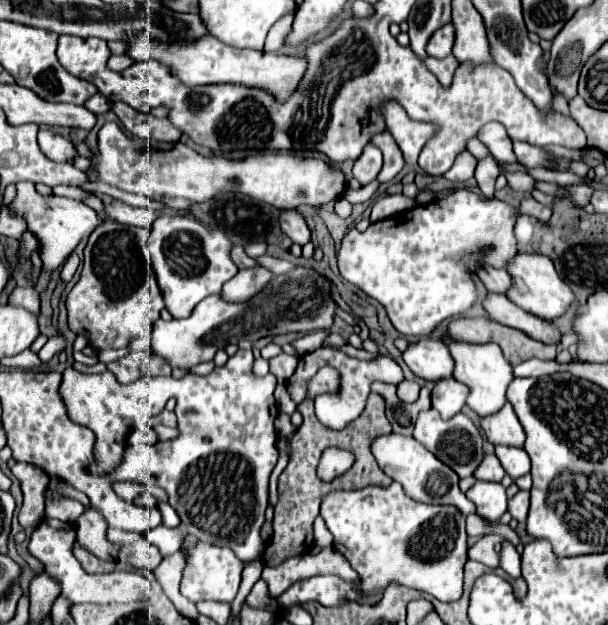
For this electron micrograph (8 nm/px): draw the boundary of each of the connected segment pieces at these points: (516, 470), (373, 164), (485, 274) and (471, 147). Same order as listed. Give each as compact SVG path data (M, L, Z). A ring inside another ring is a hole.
M500 444L500 446L496 446L496 456L502 462L506 474L512 476L514 480L530 472L530 458L528 458L526 450L522 450L522 448L512 448L512 446Z
M370 144L362 152L362 156L356 160L356 164L352 168L352 174L360 184L368 184L378 176L380 168L382 168L382 152L380 152L378 146Z
M482 268L478 272L478 278L484 282L484 286L490 292L496 292L496 294L506 294L508 292L508 286L512 286L512 276L506 270Z
M477 137L468 141L468 151L473 154L477 160L491 156L496 161L486 146Z

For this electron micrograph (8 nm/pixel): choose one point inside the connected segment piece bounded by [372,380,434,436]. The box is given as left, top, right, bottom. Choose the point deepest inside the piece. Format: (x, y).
(402, 416)

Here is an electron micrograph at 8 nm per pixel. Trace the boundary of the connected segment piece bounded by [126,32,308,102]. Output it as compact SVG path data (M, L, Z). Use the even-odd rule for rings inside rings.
M142 32L136 34L130 42L130 50L126 52L132 60L158 60L172 66L174 74L186 82L188 86L204 86L204 84L238 84L248 88L260 88L266 94L272 94L278 102L286 102L298 88L304 78L308 62L298 56L284 56L284 54L268 54L258 50L238 50L230 48L214 36L204 36L192 44L176 46L176 44L158 44L150 38L150 34Z

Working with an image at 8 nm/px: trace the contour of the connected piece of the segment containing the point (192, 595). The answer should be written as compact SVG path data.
M196 540L194 544L182 544L182 554L186 558L186 568L184 568L180 592L186 598L190 598L192 602L200 602L200 600L232 602L236 598L240 582L242 582L244 562L240 558L236 558L236 554L232 554L232 550Z

